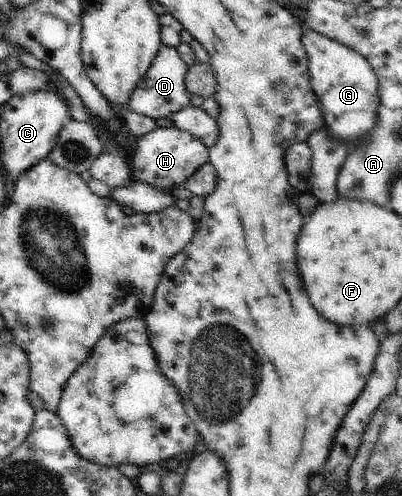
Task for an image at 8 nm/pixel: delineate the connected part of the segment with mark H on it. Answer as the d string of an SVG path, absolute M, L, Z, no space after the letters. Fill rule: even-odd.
M157 127L152 133L138 138L135 154L130 165L132 178L163 192L172 193L175 186L184 186L188 178L195 174L209 160L208 148L190 132L170 128Z

